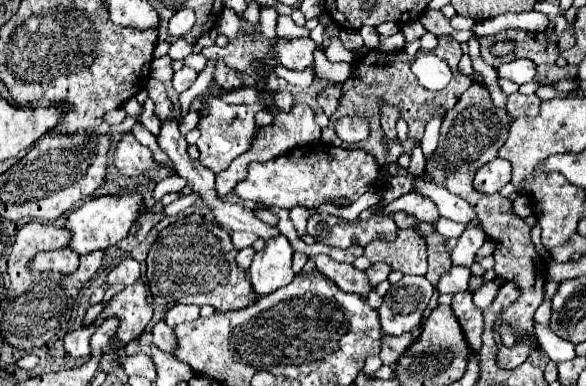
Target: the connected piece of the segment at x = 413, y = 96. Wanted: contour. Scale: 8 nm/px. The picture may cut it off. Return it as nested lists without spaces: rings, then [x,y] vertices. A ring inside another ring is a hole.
[[[449,39],[449,47],[447,47],[447,61],[451,63],[451,69],[455,71],[455,77],[451,79],[451,83],[440,91],[435,91],[435,97],[433,99],[433,93],[431,91],[425,91],[417,77],[413,75],[411,71],[411,57],[405,57],[403,53],[383,53],[383,51],[369,51],[365,57],[357,59],[355,61],[355,67],[349,75],[349,79],[343,83],[343,95],[341,95],[341,101],[339,101],[339,107],[337,111],[329,117],[330,124],[328,127],[323,128],[321,132],[321,142],[325,145],[333,145],[335,147],[341,147],[342,141],[334,132],[334,126],[343,115],[359,115],[359,117],[365,117],[369,121],[369,137],[361,143],[349,143],[345,147],[349,149],[365,149],[365,151],[371,151],[371,155],[375,155],[377,163],[383,165],[383,163],[389,163],[389,161],[397,161],[401,153],[411,153],[415,141],[419,141],[423,137],[423,129],[425,129],[425,123],[433,117],[433,115],[445,115],[455,103],[457,99],[451,99],[452,97],[459,97],[471,83],[473,83],[473,75],[463,75],[459,69],[457,69],[457,61],[461,59],[463,55],[463,49],[461,49],[461,43],[455,41],[455,39]],[[381,105],[393,105],[401,111],[401,117],[409,123],[409,139],[405,143],[401,143],[399,139],[397,141],[387,141],[383,137],[383,131],[381,131],[381,125],[379,125],[379,109]]]

